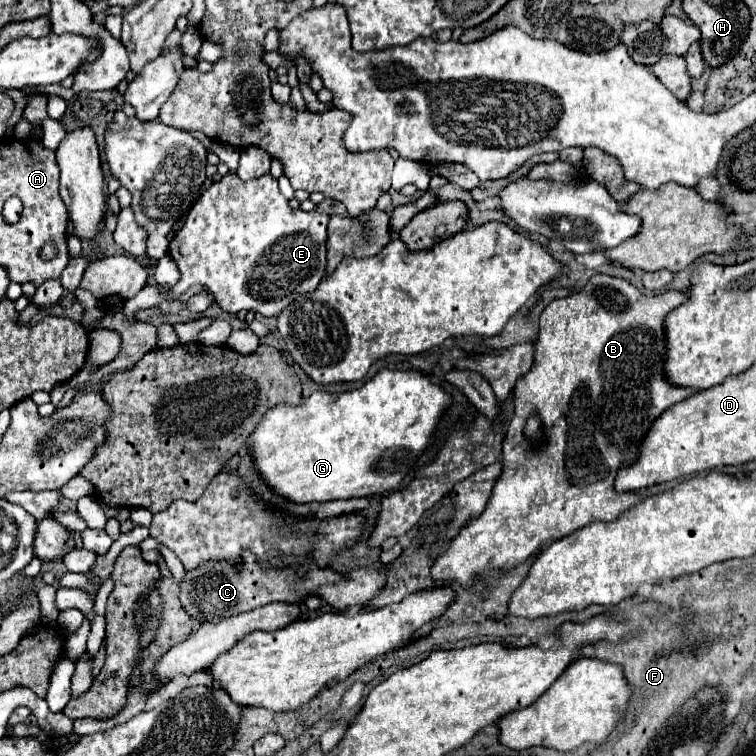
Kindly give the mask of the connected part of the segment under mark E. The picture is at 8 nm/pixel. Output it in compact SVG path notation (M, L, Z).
M226 174L220 182L214 182L186 216L184 226L170 240L168 256L178 264L180 280L174 292L165 294L158 285L145 286L136 296L124 304L126 318L134 318L140 309L158 307L163 300L174 300L174 296L186 292L192 284L204 284L214 296L216 304L226 312L252 310L262 316L276 316L286 308L298 294L312 292L326 274L326 226L330 216L324 212L292 210L288 198L282 196L278 182L266 174L258 180L240 180L236 174Z

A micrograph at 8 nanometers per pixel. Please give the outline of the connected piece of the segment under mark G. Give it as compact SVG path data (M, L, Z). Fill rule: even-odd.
M380 370L372 380L356 390L330 394L314 392L298 406L278 404L258 424L256 432L246 442L256 474L280 498L294 504L348 500L356 496L384 494L398 488L402 478L414 468L416 458L424 452L430 436L452 398L426 376L416 370Z

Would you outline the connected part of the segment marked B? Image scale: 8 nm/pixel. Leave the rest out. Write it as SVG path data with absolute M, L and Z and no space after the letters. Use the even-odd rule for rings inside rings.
M594 274L580 292L552 300L546 306L540 316L534 366L518 380L514 390L514 414L504 438L502 474L494 484L482 516L462 526L450 546L432 564L430 576L434 580L454 580L464 588L472 588L474 582L482 578L490 586L498 586L504 572L528 560L542 544L560 540L596 520L616 520L622 512L642 500L636 492L616 492L614 478L624 464L636 460L644 434L662 410L696 392L692 388L674 388L662 372L664 318L686 300L686 294L678 290L640 294L640 290L624 278ZM534 412L538 412L544 422L546 444L540 448L530 448L530 442L524 436L524 424Z

